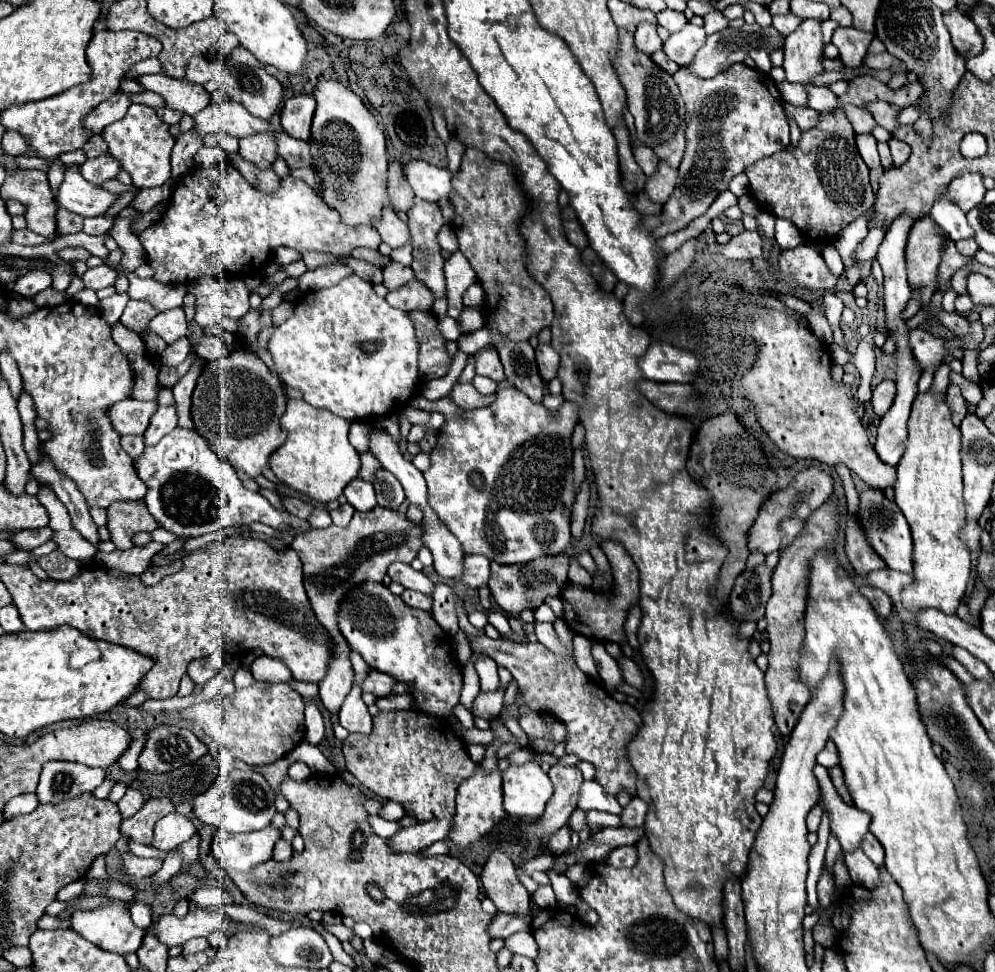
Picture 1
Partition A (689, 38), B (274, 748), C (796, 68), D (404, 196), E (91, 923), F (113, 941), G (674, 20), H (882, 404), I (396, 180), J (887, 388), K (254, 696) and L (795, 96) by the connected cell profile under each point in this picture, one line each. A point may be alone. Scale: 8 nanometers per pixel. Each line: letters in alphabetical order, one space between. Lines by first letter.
A
B K
C
D I
E F
G
H J
L

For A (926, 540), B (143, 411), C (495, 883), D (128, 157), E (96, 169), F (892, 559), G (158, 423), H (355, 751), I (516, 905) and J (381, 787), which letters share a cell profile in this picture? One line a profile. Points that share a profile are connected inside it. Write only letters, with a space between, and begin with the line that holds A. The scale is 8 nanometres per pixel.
A
B
C I
D
E
F
G
H J

